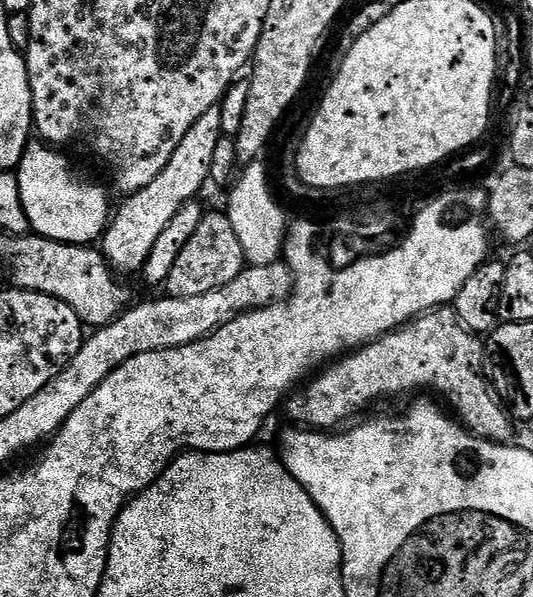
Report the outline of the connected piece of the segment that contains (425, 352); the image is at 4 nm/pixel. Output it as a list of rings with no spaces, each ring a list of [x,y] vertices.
[[[436,309],[332,362],[306,386],[296,390],[286,400],[285,408],[292,424],[307,429],[335,429],[338,423],[353,418],[358,411],[386,395],[403,395],[418,387],[435,387],[437,394],[451,402],[450,410],[456,411],[458,422],[471,434],[480,439],[507,441],[510,440],[512,416],[507,416],[495,400],[496,392],[483,373],[484,362],[484,340],[468,331],[454,310]]]

